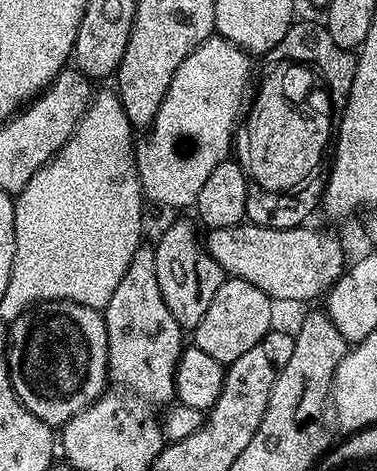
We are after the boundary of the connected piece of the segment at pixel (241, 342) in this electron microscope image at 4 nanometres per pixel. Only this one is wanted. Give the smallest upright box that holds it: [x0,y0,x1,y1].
[193,277,273,366]

